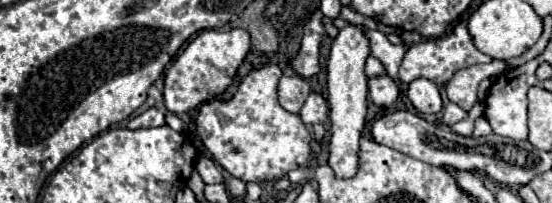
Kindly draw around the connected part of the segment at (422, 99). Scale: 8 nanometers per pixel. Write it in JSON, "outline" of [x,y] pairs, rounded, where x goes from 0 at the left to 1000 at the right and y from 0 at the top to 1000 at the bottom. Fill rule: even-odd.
{"outline":[[[777,389],[745,399],[737,478],[752,517],[752,537],[770,567],[788,567],[803,537],[803,488],[799,488],[795,429],[788,409],[781,409]]]}

